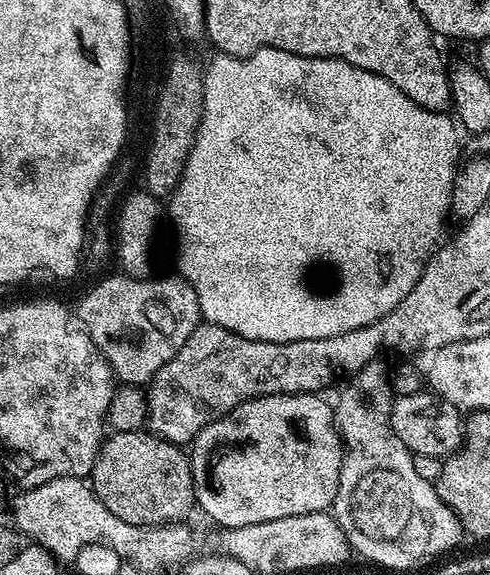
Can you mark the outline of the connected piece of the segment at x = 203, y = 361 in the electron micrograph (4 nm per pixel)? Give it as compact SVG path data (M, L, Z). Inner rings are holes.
M200 324L185 340L177 356L152 378L147 390L148 425L156 435L169 442L176 445L191 444L209 423L222 418L230 410L236 410L242 402L268 398L270 394L319 394L335 382L335 374L354 376L370 361L380 357L379 329L378 325L362 326L353 332L317 340L258 342L237 336L220 326Z

